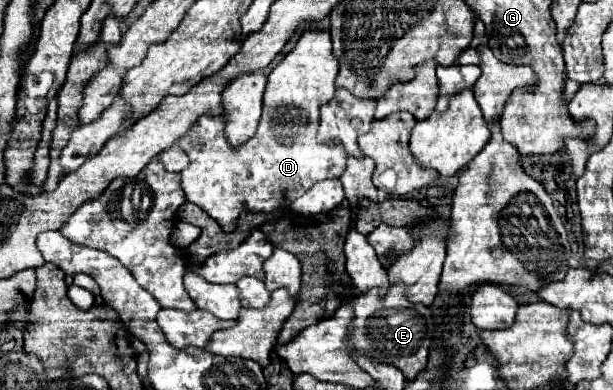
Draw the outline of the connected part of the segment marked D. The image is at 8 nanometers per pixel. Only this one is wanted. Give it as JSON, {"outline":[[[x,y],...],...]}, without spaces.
{"outline":[[[308,30],[302,34],[298,44],[286,58],[270,72],[268,86],[264,92],[264,110],[260,118],[260,126],[256,134],[244,142],[242,146],[232,146],[226,140],[224,132],[224,120],[220,116],[200,116],[194,128],[194,134],[198,134],[198,148],[190,138],[180,138],[176,144],[188,154],[190,166],[182,170],[182,190],[186,194],[186,200],[200,206],[210,218],[214,218],[224,232],[232,232],[236,228],[236,220],[240,212],[274,212],[276,208],[290,206],[292,198],[298,198],[304,194],[314,182],[320,182],[322,178],[338,178],[342,170],[346,168],[346,152],[336,142],[318,142],[318,108],[322,102],[328,102],[334,96],[334,78],[338,74],[338,60],[332,54],[332,42],[330,34]]]}

